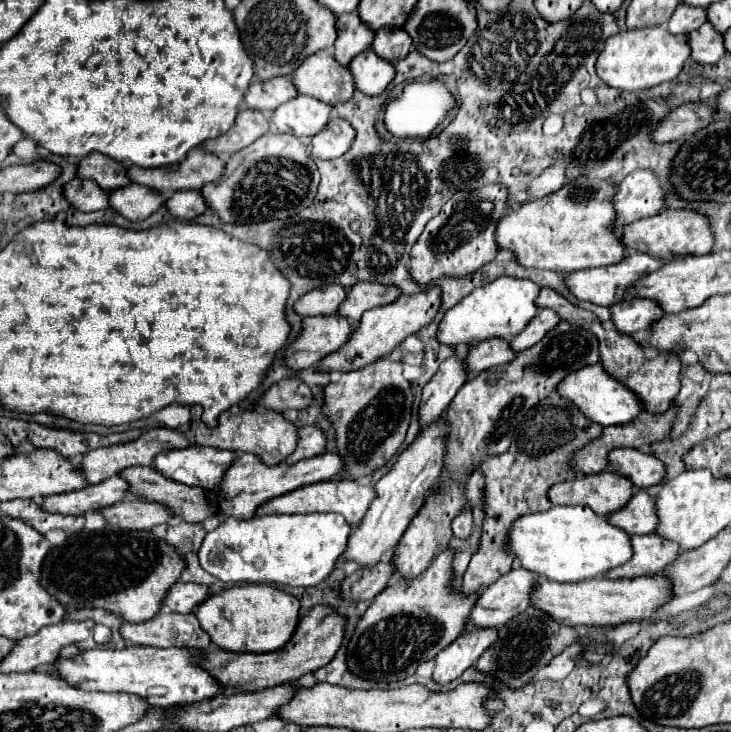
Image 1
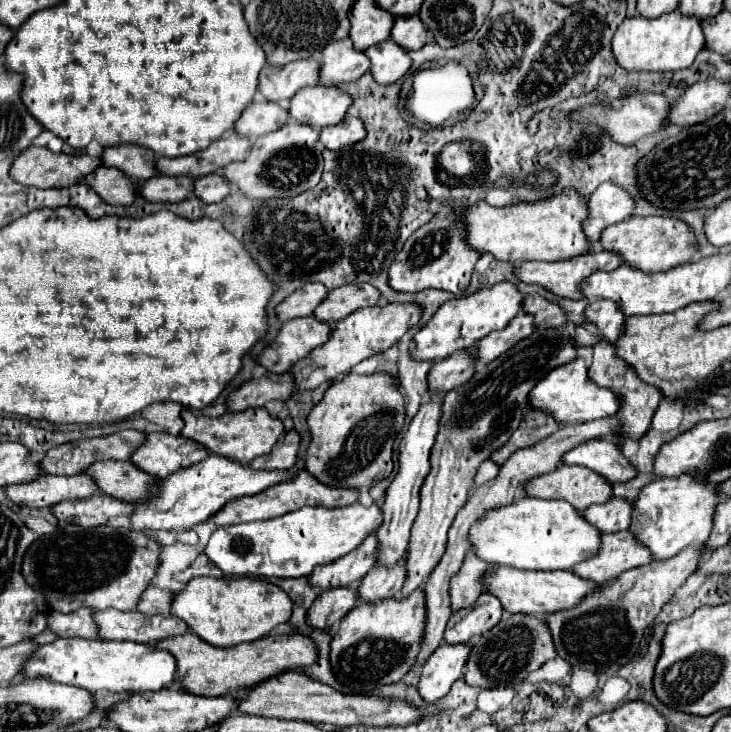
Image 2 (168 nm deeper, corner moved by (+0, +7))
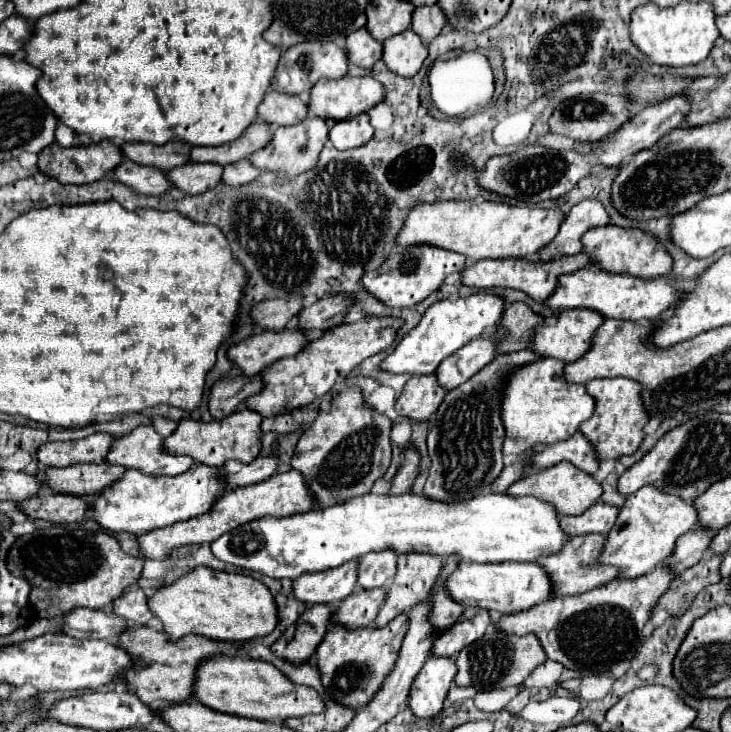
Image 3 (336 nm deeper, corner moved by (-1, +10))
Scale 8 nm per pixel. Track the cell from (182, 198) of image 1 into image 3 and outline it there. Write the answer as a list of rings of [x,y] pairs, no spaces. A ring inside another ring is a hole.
[[[238,160],[234,164],[228,164],[222,172],[222,184],[232,186],[232,188],[240,188],[242,184],[248,184],[250,180],[254,180],[258,176],[258,168],[254,168],[248,160]]]

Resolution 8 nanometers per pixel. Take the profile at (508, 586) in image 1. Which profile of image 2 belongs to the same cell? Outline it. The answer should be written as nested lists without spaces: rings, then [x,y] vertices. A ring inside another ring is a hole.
[[[481,593],[475,607],[471,607],[467,613],[461,613],[461,617],[455,617],[447,625],[445,643],[451,643],[451,645],[467,643],[471,637],[481,635],[491,627],[495,627],[501,615],[503,615],[501,603],[493,595]]]

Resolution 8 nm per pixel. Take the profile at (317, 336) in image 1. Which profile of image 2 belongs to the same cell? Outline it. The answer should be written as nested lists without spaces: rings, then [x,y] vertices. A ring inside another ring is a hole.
[[[311,317],[291,319],[283,323],[277,337],[257,355],[257,363],[269,373],[287,373],[293,363],[307,357],[315,347],[325,343],[331,335],[327,323]]]

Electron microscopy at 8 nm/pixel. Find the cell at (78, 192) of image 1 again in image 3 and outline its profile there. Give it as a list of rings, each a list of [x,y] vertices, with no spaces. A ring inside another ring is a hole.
[[[122,160],[114,168],[112,174],[116,182],[126,184],[130,190],[134,190],[136,194],[144,194],[144,196],[158,196],[166,188],[172,186],[170,180],[166,180],[164,172],[154,170],[150,166],[140,166],[132,160]]]

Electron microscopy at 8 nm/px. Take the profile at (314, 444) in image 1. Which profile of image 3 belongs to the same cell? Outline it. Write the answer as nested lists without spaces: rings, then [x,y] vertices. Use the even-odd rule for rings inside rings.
[[[272,450],[272,454],[268,454],[264,458],[260,456],[260,458],[252,460],[250,464],[244,464],[240,460],[230,460],[222,468],[224,468],[224,474],[228,476],[230,488],[234,488],[234,486],[258,484],[262,480],[268,480],[272,474],[276,474],[278,462],[280,462],[278,450]]]

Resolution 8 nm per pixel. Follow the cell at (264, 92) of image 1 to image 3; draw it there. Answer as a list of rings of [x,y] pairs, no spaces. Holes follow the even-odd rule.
[[[306,42],[306,44],[296,44],[294,48],[288,48],[276,70],[274,70],[274,78],[270,88],[276,92],[284,92],[284,94],[302,94],[308,92],[318,80],[322,78],[342,78],[348,70],[348,60],[346,60],[346,48],[338,46],[334,42]]]

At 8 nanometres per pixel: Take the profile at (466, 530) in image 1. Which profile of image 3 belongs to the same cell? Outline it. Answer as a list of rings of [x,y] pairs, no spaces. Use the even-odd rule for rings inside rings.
[[[544,358],[534,364],[528,364],[526,368],[518,368],[506,386],[506,396],[502,398],[502,422],[506,424],[506,440],[504,440],[504,460],[514,462],[518,456],[524,456],[530,448],[534,446],[546,446],[554,444],[558,440],[568,440],[582,422],[586,422],[594,408],[596,408],[596,398],[586,392],[584,384],[572,384],[564,376],[564,366],[566,362],[558,358]]]

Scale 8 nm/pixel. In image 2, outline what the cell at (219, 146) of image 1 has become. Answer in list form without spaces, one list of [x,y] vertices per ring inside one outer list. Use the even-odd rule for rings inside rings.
[[[253,101],[235,125],[237,135],[247,139],[257,139],[265,133],[281,129],[289,121],[287,109],[271,101]]]

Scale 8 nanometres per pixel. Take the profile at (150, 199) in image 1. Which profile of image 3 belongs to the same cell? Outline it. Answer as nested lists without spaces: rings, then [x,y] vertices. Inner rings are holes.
[[[184,164],[166,172],[168,180],[190,196],[202,194],[220,182],[222,166],[218,164]]]

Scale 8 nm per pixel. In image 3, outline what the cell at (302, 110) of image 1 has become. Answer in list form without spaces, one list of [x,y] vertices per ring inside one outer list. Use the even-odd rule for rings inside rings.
[[[370,76],[318,80],[310,90],[308,110],[324,120],[348,120],[378,104],[382,96],[382,84]]]

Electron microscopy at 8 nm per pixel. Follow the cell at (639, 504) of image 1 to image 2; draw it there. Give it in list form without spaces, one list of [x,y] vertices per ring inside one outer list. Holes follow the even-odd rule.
[[[613,497],[603,505],[591,505],[581,515],[585,521],[593,523],[601,533],[617,533],[629,527],[631,511],[633,511],[631,503],[627,503],[625,499]]]

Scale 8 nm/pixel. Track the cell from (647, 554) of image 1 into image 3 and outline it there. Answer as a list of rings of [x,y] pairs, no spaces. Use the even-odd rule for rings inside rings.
[[[604,534],[572,536],[566,542],[566,548],[562,548],[562,552],[558,552],[554,556],[546,556],[546,560],[538,560],[538,564],[542,564],[548,572],[548,576],[554,580],[554,584],[558,584],[558,594],[582,594],[582,592],[602,586],[618,576],[618,568],[612,568],[612,566],[606,566],[600,562],[604,544],[606,544]]]

